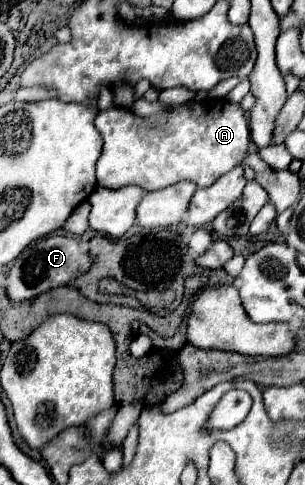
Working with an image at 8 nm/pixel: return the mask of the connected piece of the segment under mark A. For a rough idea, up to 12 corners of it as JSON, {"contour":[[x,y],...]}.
{"contour":[[192,100],[96,116],[98,184],[200,188],[242,164],[246,112]]}

